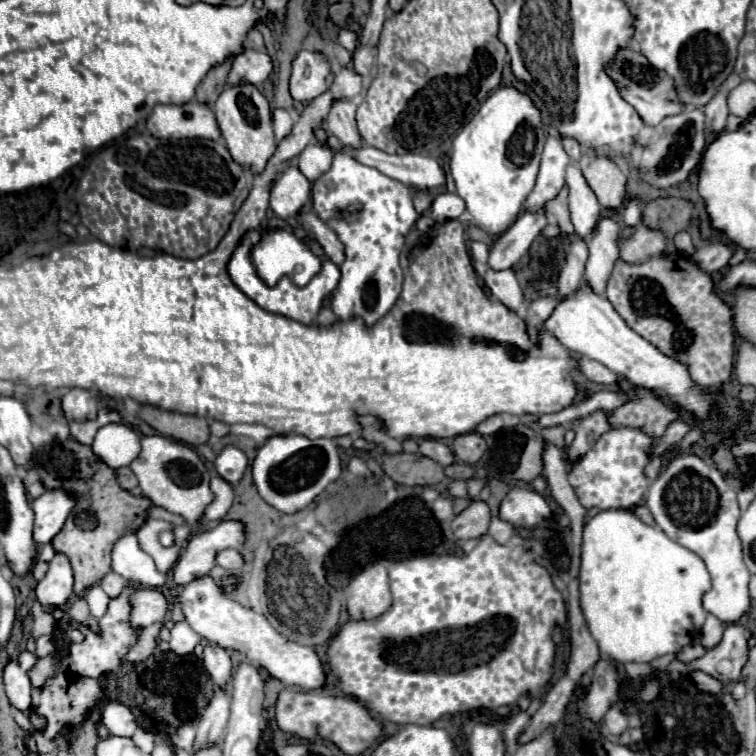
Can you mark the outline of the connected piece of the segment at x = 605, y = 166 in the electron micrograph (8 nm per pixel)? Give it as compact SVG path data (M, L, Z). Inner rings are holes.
M588 155L582 159L580 171L588 187L598 197L598 203L602 209L616 211L624 201L628 201L626 177L612 159Z

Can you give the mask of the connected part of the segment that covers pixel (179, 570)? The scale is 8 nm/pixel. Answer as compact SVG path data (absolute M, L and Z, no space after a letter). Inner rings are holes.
M220 521L214 529L196 533L188 547L180 553L180 559L174 565L174 581L186 585L200 575L206 575L216 563L216 555L224 549L240 549L246 539L246 525L242 521Z

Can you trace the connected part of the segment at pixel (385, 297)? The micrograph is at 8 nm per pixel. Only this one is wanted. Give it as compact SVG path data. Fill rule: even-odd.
M336 153L330 171L312 183L312 205L322 221L334 227L346 247L346 261L340 265L342 279L332 293L332 311L340 321L362 319L372 327L382 319L402 291L402 269L398 255L406 243L406 235L418 219L412 205L408 185L386 177L374 167L358 163L348 153ZM362 203L358 215L340 217L340 209Z

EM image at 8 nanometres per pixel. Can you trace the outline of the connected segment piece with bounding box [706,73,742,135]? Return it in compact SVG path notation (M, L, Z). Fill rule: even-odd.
M730 73L728 79L718 87L718 91L714 93L714 97L708 101L706 105L706 127L718 135L720 131L724 131L726 125L726 117L728 117L728 105L726 105L726 97L728 93L740 83L742 79L736 73Z

